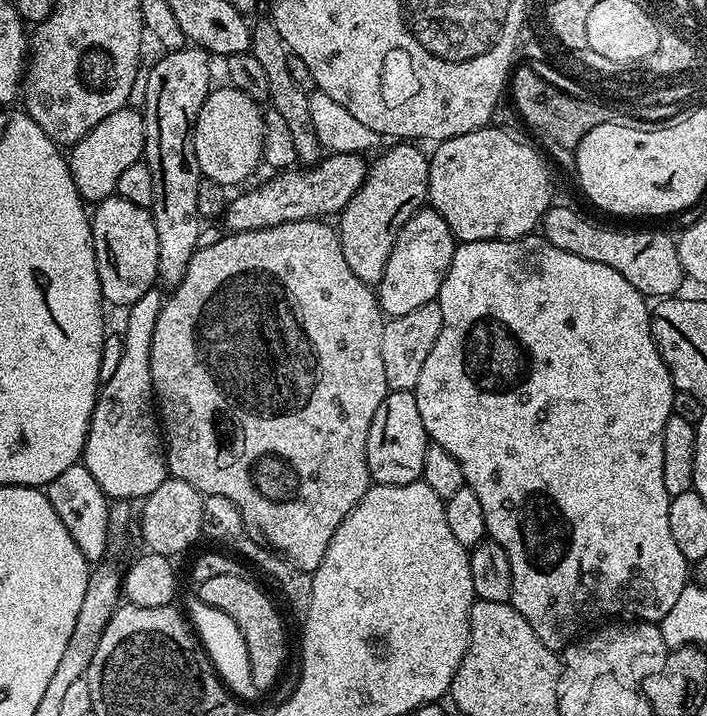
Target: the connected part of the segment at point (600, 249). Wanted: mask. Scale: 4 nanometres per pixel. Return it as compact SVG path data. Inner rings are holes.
M553 206L544 213L542 236L558 250L566 250L566 254L578 254L578 258L602 262L602 266L618 270L618 274L646 298L675 297L679 293L676 291L686 284L676 240L664 232L651 232L648 228L611 228L608 224L587 220L572 208Z

